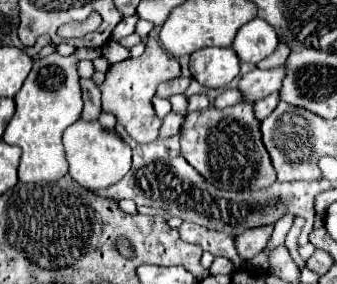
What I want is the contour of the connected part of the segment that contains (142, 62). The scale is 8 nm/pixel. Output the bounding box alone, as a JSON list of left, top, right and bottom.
[99,35,181,143]

